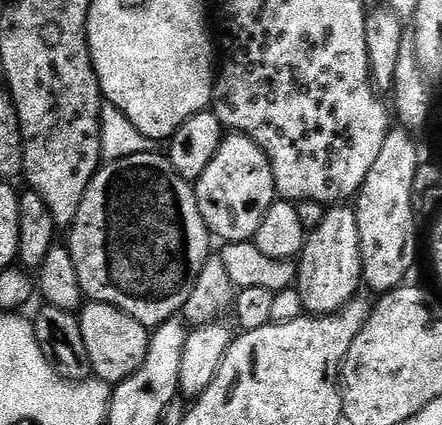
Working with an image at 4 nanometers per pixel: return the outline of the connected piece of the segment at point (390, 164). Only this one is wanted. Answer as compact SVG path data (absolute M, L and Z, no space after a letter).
M389 130L382 149L366 173L366 181L354 200L358 241L360 242L360 273L365 288L383 293L401 286L416 255L416 215L412 212L412 195L416 191L416 173L422 166L420 151L403 130Z

